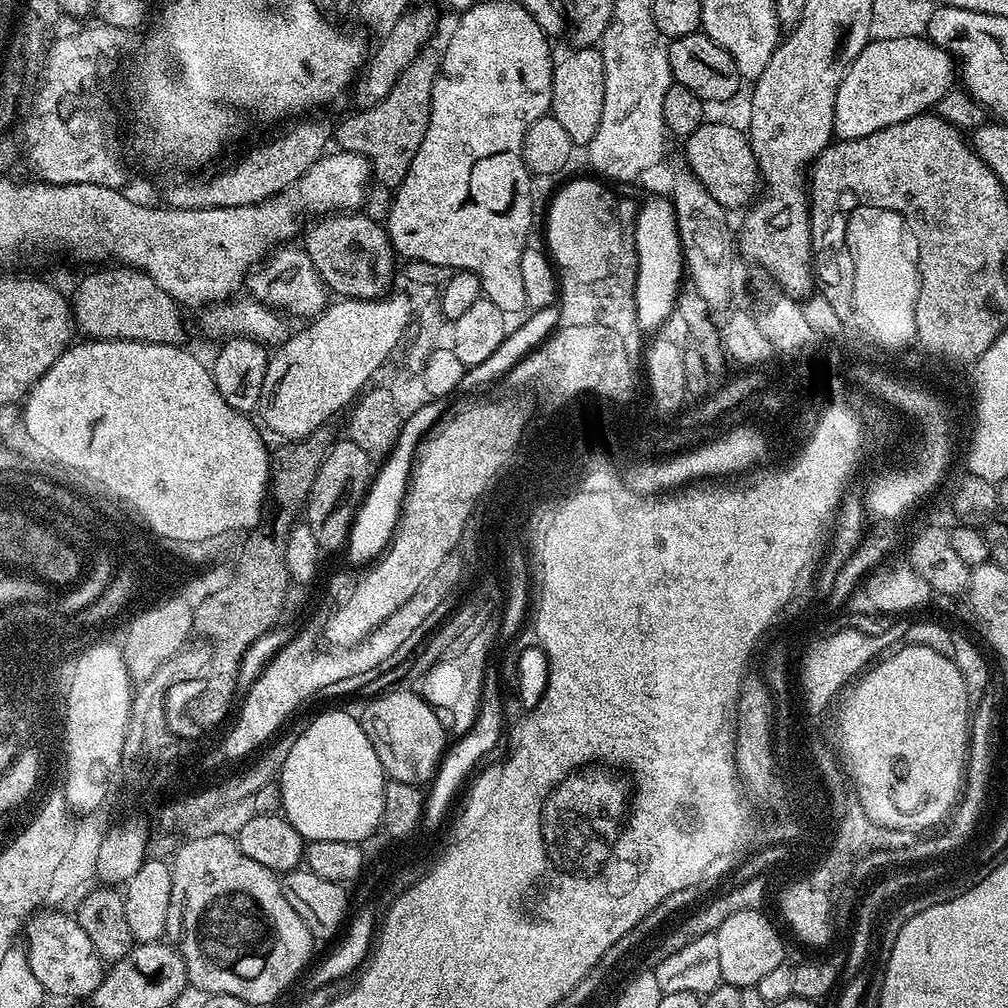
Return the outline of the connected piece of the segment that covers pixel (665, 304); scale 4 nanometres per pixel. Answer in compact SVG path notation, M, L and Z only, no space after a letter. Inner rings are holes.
M654 196L637 209L634 223L638 272L635 284L635 308L640 329L658 329L675 311L676 295L684 278L685 262L677 230L675 210L669 199Z

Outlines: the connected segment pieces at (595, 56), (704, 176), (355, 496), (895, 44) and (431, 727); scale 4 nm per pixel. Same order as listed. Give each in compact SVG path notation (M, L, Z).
M599 47L576 48L569 56L555 61L552 70L552 107L551 115L562 122L566 134L570 134L573 145L586 146L602 122L602 102L604 101L604 67Z
M705 122L686 138L685 144L688 144L684 148L688 155L687 167L722 207L727 210L744 210L757 199L762 184L760 171L752 153L752 144L741 129L739 132L732 124Z
M347 438L335 441L315 475L306 505L306 523L321 549L343 549L348 543L356 511L367 494L374 475L374 462L356 442Z
M927 38L873 40L854 58L838 86L835 135L840 140L857 140L886 126L915 120L935 109L936 103L953 90L957 80L958 68L953 57Z
M419 691L384 692L381 696L374 697L364 708L362 723L365 734L378 754L378 762L384 768L385 777L424 786L436 775L436 769L446 751L446 733L442 722L438 722L438 714L434 714L434 710L421 698Z

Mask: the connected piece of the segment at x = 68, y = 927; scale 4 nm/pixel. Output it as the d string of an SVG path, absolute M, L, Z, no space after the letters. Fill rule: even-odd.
M37 911L27 919L22 936L28 939L26 951L30 970L34 970L34 978L38 978L38 982L44 987L49 997L84 996L88 998L104 981L105 961L101 960L100 955L94 950L86 930L82 930L75 915Z

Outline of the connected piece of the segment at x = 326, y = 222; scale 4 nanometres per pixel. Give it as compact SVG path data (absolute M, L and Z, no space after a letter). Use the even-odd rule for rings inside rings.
M344 210L339 214L325 215L309 232L307 229L303 233L302 248L308 253L308 263L315 266L316 273L337 297L378 300L393 287L392 275L395 272L397 275L398 264L396 268L397 261L394 259L392 243L388 241L387 227L381 221L379 224L360 214L356 210Z

